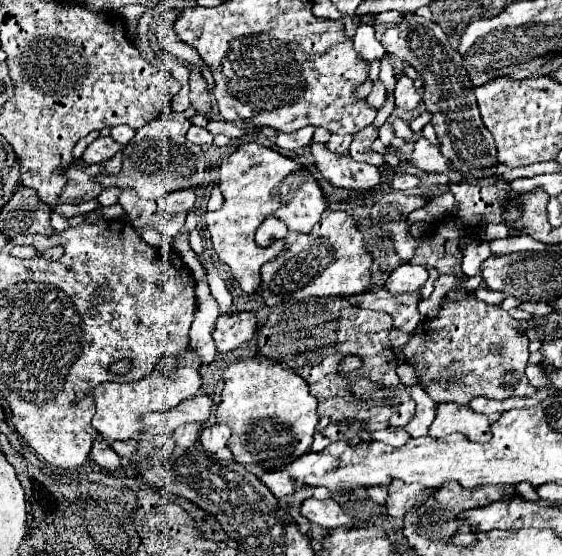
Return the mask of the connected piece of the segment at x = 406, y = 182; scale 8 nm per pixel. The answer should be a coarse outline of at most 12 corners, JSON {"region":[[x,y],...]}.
{"region":[[395,174],[391,188],[409,190],[419,186],[417,176]]}

